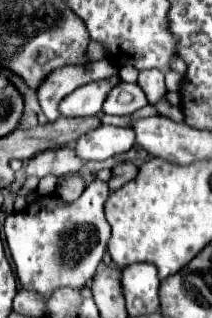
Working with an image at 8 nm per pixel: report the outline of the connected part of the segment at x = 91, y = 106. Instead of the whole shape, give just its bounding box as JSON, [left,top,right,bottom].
[59,75,119,117]

